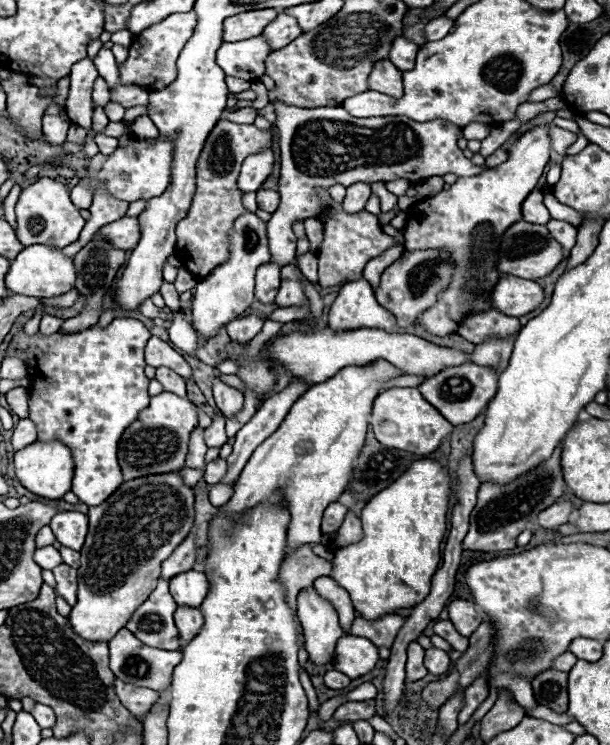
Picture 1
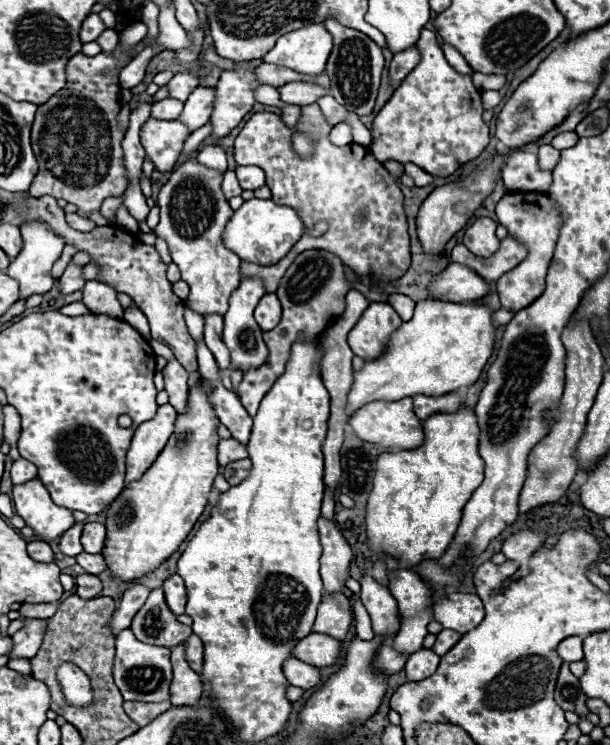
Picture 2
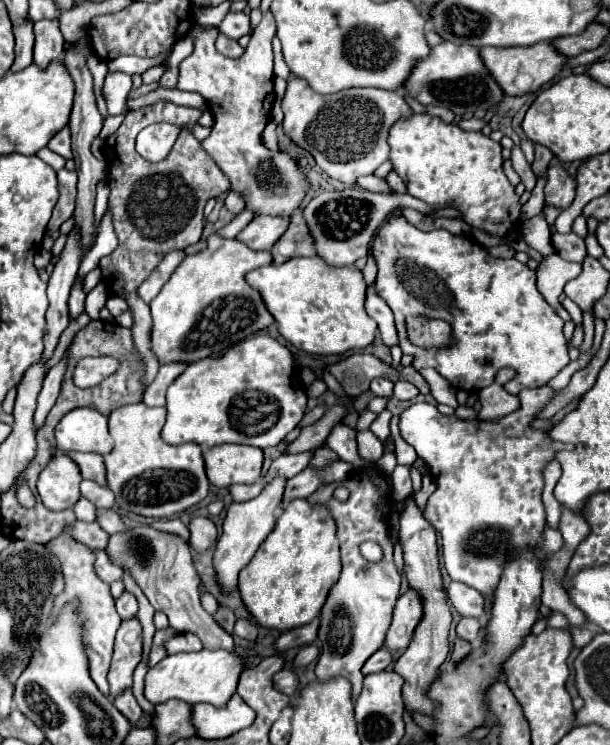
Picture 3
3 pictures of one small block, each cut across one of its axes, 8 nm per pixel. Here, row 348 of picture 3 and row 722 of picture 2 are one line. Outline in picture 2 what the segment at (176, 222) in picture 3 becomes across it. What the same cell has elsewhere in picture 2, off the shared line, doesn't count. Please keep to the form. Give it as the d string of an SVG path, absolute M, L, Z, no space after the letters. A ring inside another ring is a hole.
M126 700L124 702L124 712L134 722L138 722L140 726L146 726L152 720L156 720L160 714L164 714L170 706L172 704L168 700L164 700L164 702L132 702L132 700Z

